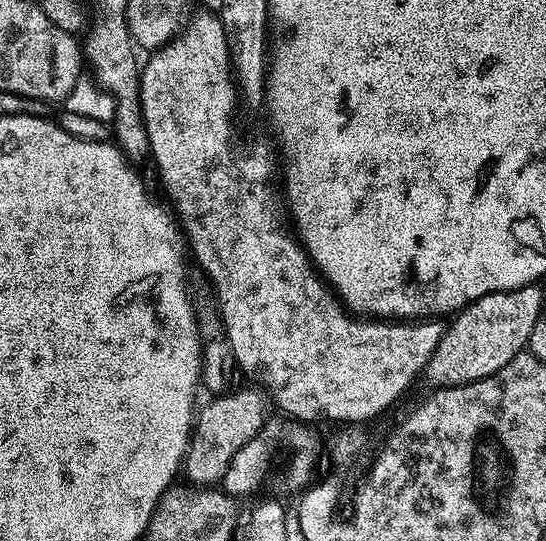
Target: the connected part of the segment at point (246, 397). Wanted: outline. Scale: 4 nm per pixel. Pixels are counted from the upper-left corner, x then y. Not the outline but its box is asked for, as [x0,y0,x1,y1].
[183,387,267,485]

